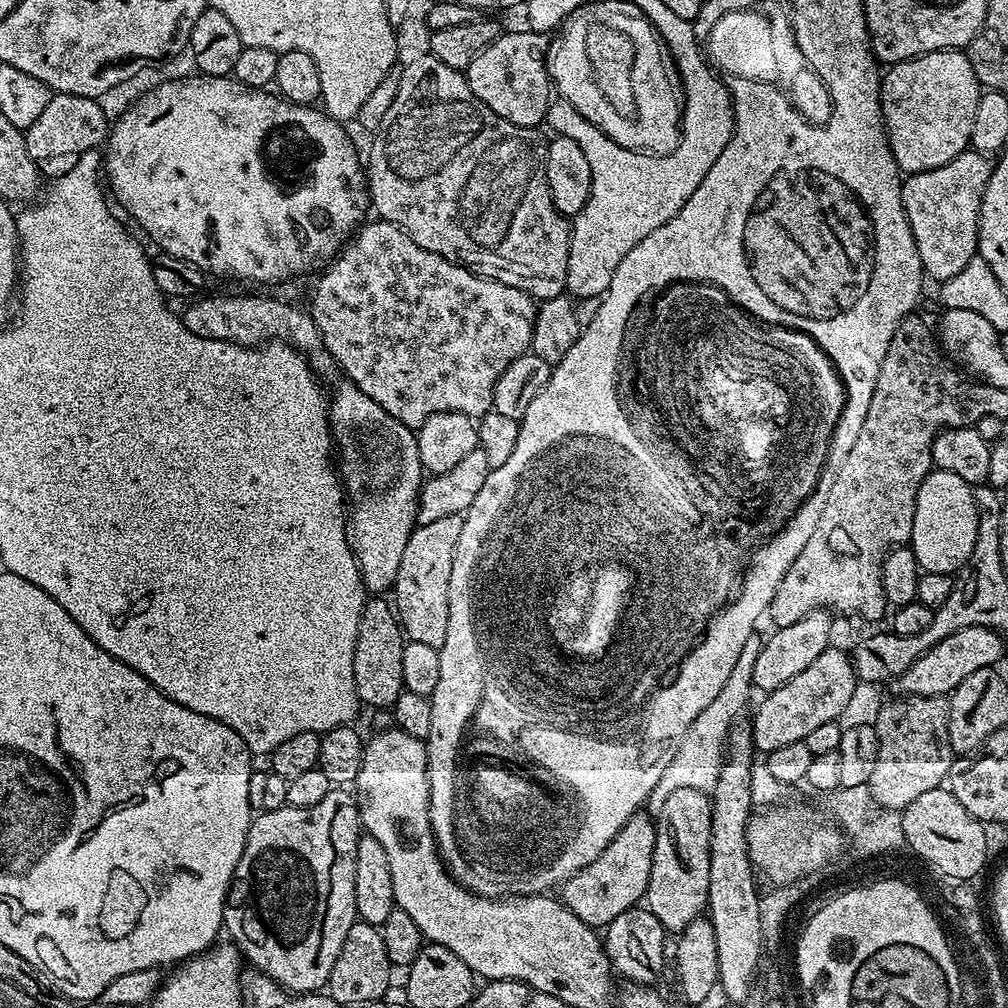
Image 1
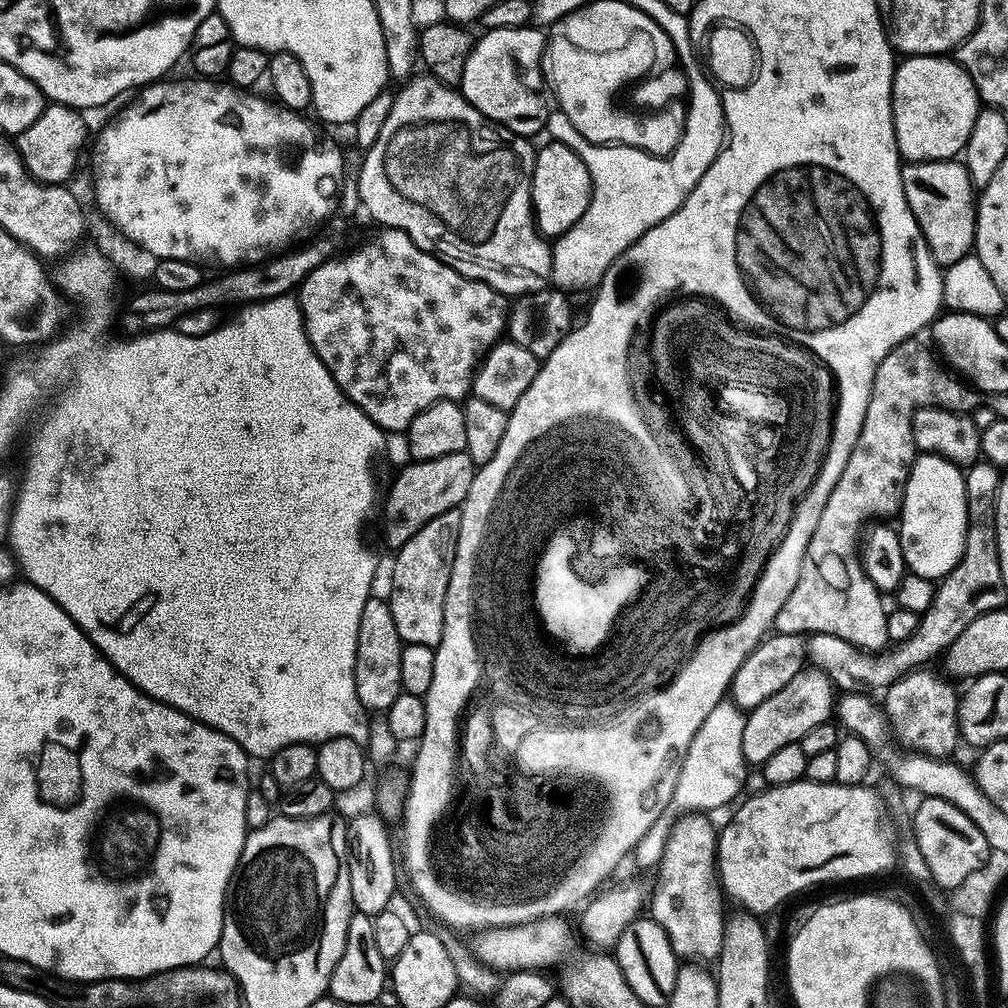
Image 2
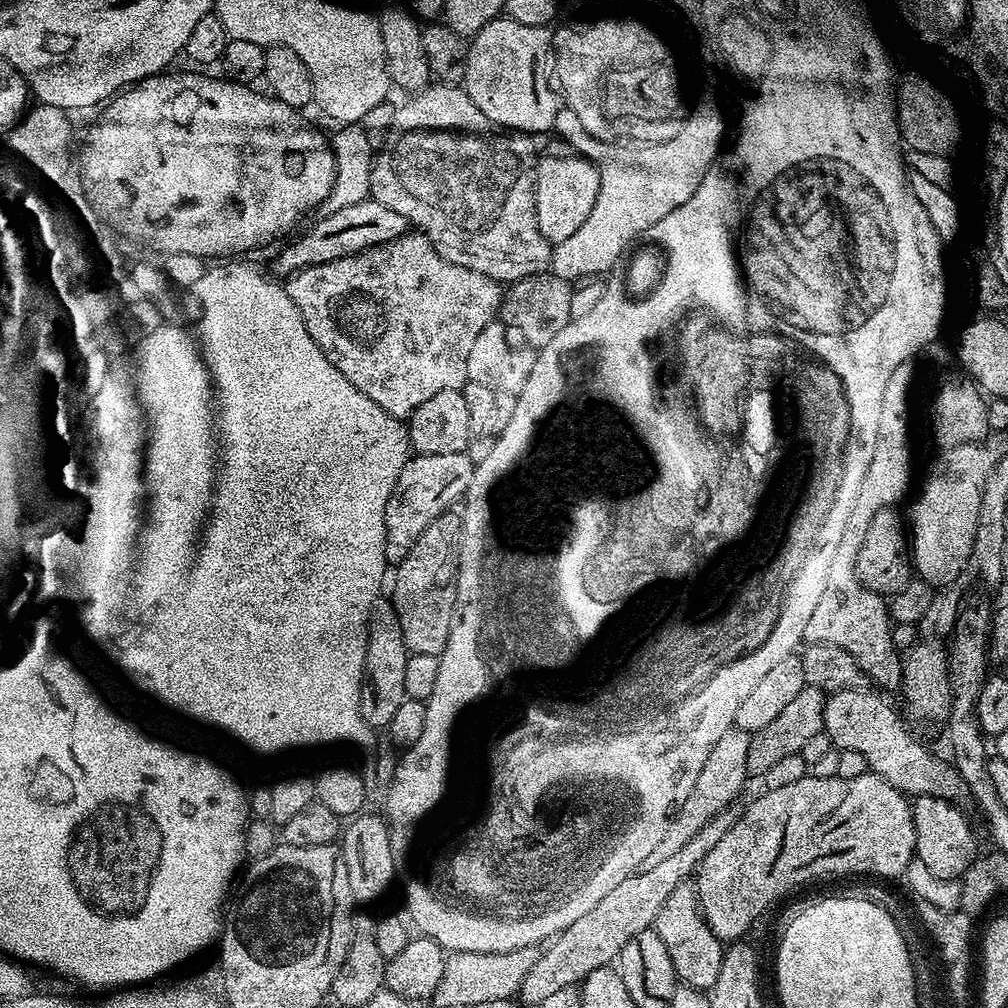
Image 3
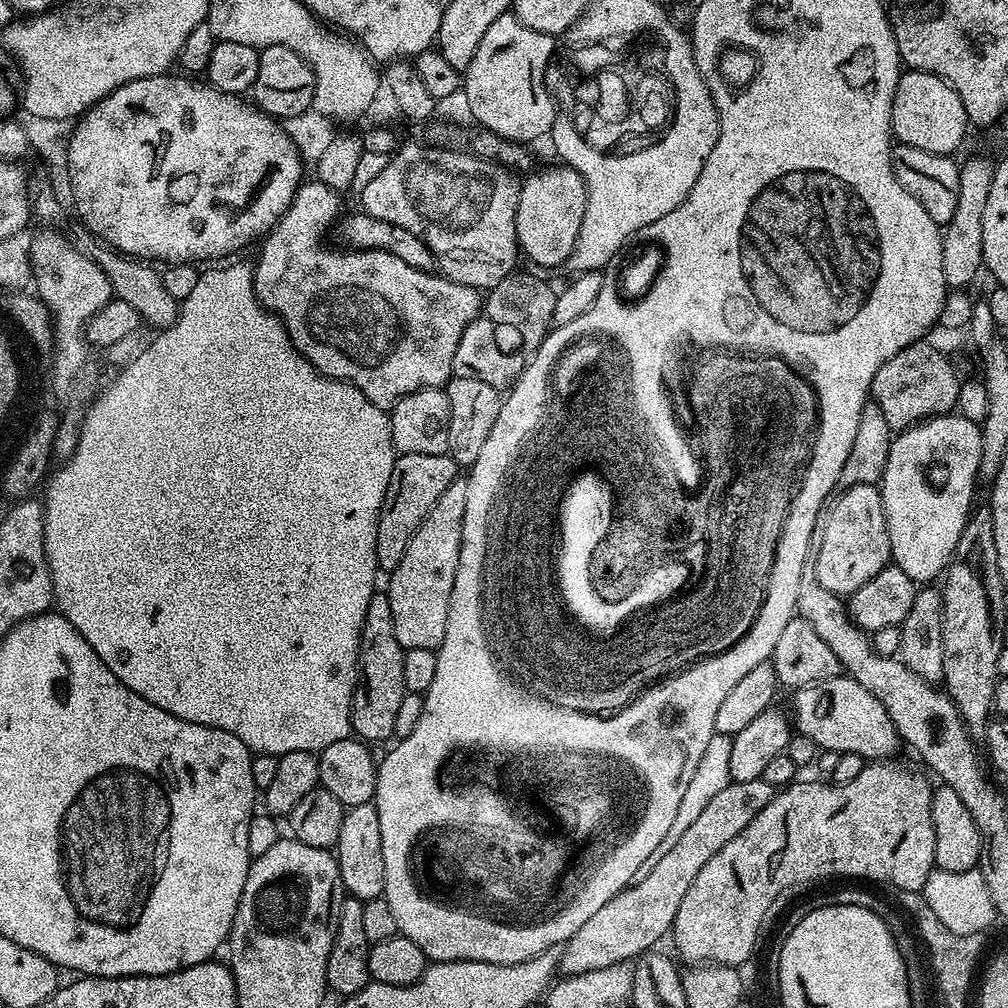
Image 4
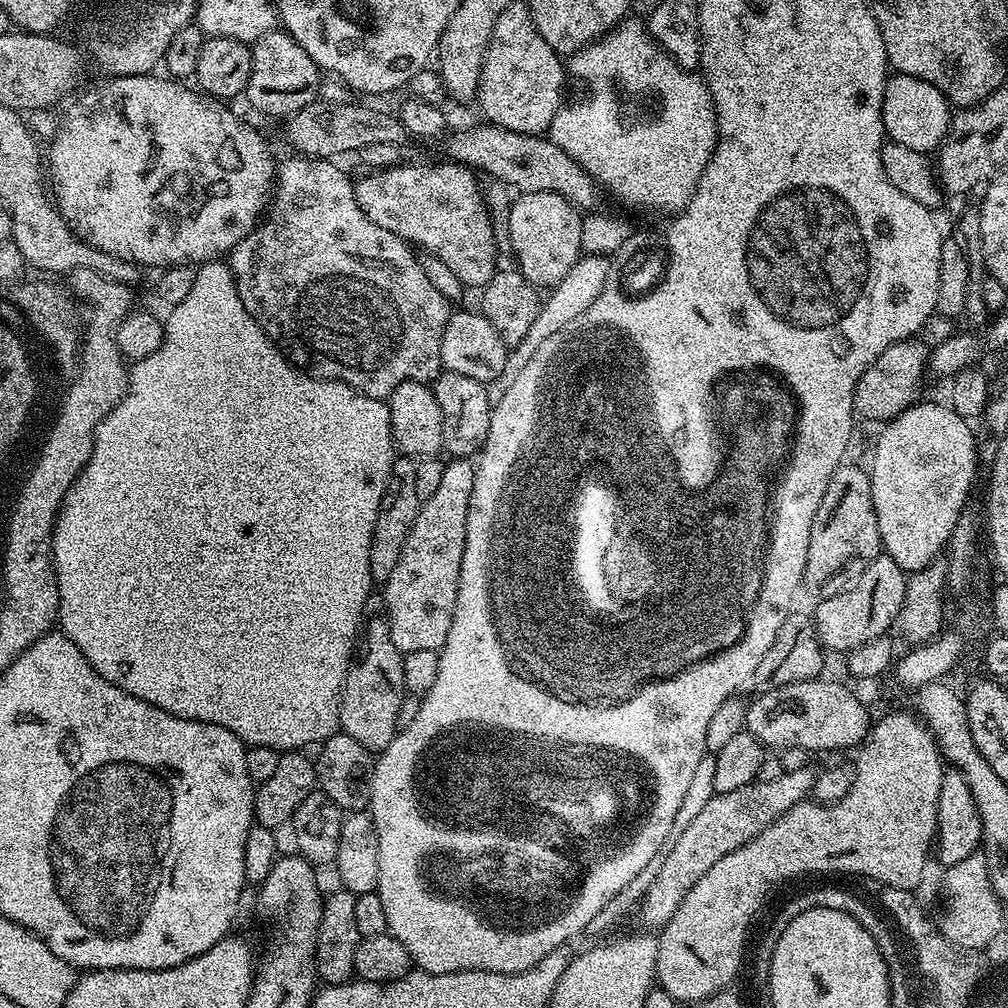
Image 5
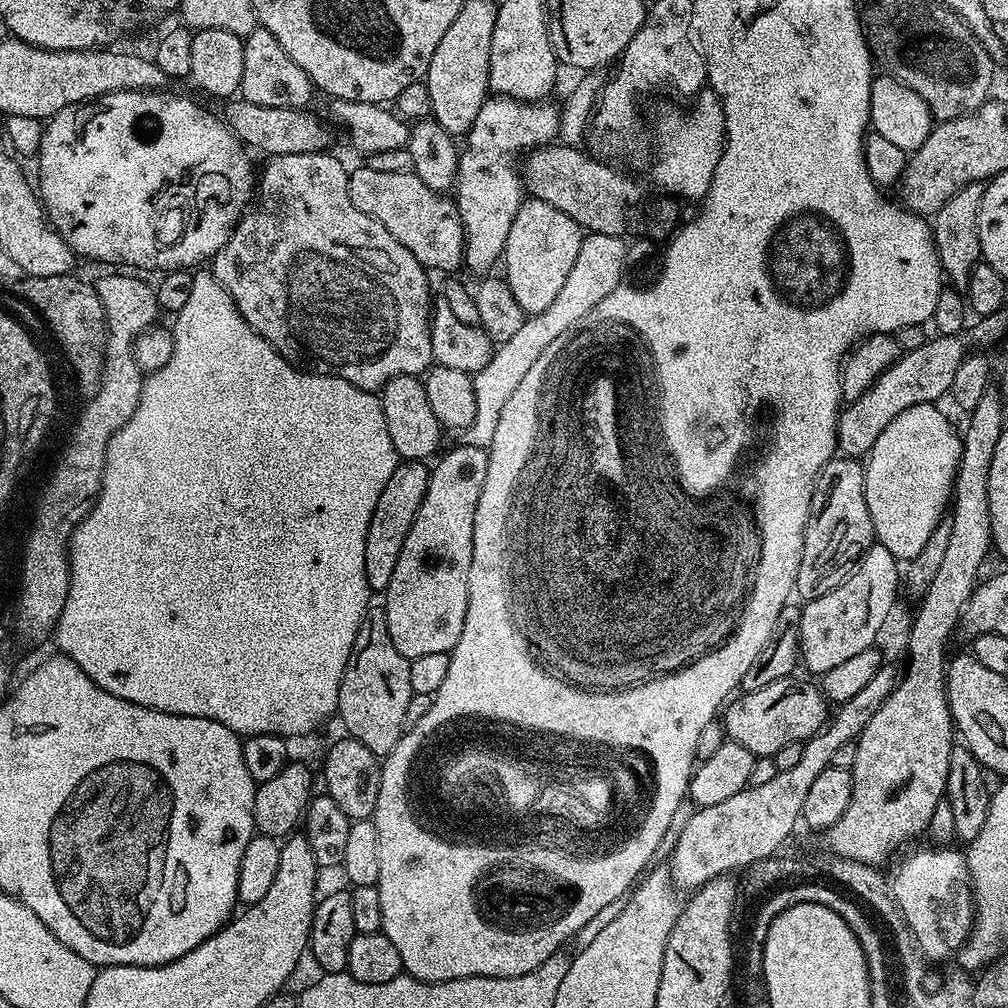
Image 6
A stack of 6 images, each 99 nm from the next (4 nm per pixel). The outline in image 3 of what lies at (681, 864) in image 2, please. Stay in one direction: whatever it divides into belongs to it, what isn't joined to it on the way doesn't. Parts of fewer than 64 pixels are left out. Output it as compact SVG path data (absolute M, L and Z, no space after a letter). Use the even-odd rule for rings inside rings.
M691 883L680 884L674 894L666 898L654 930L660 935L662 942L666 942L666 951L670 953L670 962L674 962L676 979L681 985L701 990L715 989L726 948L704 921L704 914L700 911L700 899Z

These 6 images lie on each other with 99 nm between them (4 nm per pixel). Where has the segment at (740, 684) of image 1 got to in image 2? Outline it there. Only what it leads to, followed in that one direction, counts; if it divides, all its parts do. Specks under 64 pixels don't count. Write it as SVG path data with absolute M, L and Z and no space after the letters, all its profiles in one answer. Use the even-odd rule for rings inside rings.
M730 698L720 700L710 710L710 715L694 734L687 752L680 763L679 776L672 791L672 802L663 808L663 814L655 819L634 849L638 865L653 869L660 863L665 850L666 838L672 829L674 820L689 811L711 812L726 805L738 792L742 792L748 768L742 754L742 735L747 715Z

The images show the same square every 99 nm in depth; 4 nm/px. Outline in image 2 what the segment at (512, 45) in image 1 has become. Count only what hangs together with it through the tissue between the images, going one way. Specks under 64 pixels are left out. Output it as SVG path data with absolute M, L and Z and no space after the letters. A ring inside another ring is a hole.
M525 26L489 28L483 35L481 40L479 37L473 43L470 58L466 58L466 70L462 70L458 85L460 95L465 96L483 116L514 130L519 136L532 138L535 132L543 133L550 111L544 74L540 71L545 33L539 27Z

